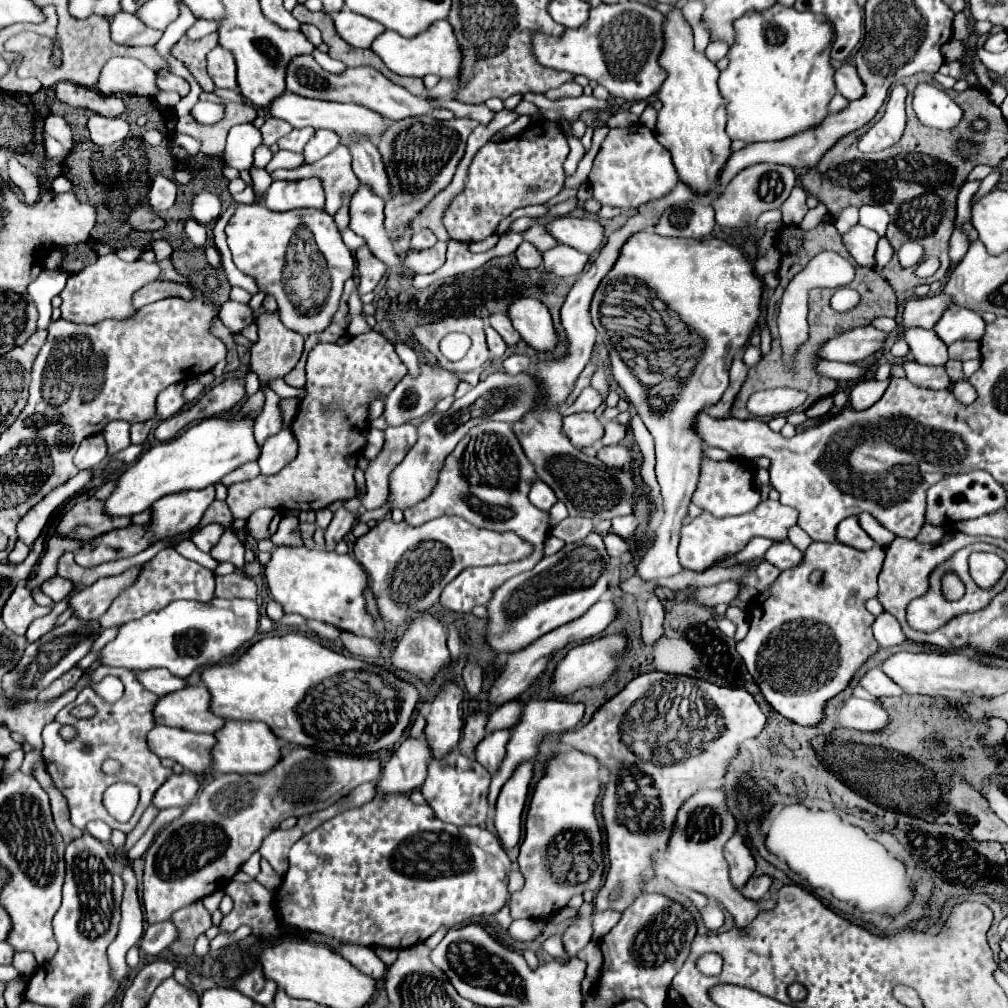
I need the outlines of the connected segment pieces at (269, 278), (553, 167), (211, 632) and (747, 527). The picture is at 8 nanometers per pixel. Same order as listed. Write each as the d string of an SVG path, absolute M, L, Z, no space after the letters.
M240 204L226 226L228 246L232 250L234 264L240 272L256 280L260 292L274 296L278 302L280 320L286 328L300 332L302 336L322 332L332 322L340 304L342 288L348 278L354 276L354 258L334 224L334 218L324 210L298 208L288 212L274 212L262 204Z
M538 120L528 124L524 132L496 144L484 144L468 168L464 190L452 198L444 212L444 226L448 236L458 242L482 242L496 232L500 220L514 210L544 204L554 198L564 186L564 160L570 148L564 130L558 122Z
M214 598L212 602L188 602L176 600L168 604L160 612L150 612L140 620L132 620L124 624L118 636L108 642L100 650L100 658L106 666L124 666L130 670L150 670L150 668L166 668L180 678L188 678L196 668L206 668L220 664L222 660L234 656L258 630L258 604L254 600L220 600Z
M764 500L756 506L756 510L742 514L742 516L734 516L734 518L716 518L708 512L702 512L702 516L694 518L690 524L686 524L682 528L682 540L680 540L680 548L678 548L680 564L682 564L682 568L702 572L702 570L710 568L716 560L724 558L726 554L740 552L754 536L786 540L788 530L796 524L798 524L798 512L794 512L794 508L790 508L790 506L784 506L774 500Z

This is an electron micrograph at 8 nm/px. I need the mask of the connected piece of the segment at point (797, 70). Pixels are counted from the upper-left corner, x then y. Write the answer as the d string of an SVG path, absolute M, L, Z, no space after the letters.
M774 4L768 12L748 12L734 22L736 40L728 50L728 68L720 74L718 86L728 98L728 124L726 134L730 140L752 142L774 142L816 128L828 116L828 104L836 94L834 66L830 64L832 50L832 24L826 16L812 12L796 12L794 8L784 8Z

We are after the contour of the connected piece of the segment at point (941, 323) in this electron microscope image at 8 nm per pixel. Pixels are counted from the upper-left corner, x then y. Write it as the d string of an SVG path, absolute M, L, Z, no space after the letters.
M954 304L938 320L934 332L946 346L950 346L956 340L980 340L984 336L984 326L986 324L978 312Z

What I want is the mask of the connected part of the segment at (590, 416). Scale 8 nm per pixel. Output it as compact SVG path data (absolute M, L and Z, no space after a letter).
M578 412L564 416L564 432L578 448L592 446L604 436L604 426L594 412Z

